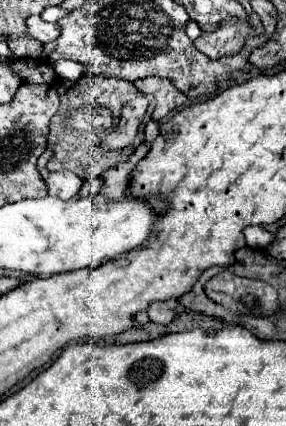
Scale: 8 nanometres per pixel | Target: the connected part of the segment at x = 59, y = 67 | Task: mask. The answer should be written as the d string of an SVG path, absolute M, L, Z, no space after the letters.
M60 60L54 64L54 72L60 78L68 78L68 80L78 80L88 68L80 62L72 62L72 60Z

